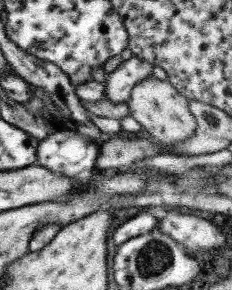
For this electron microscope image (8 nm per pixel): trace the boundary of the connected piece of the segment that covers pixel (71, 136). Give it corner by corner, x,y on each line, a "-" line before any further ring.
66,127
38,140
35,163
63,176
73,177
83,170
93,169
100,144

